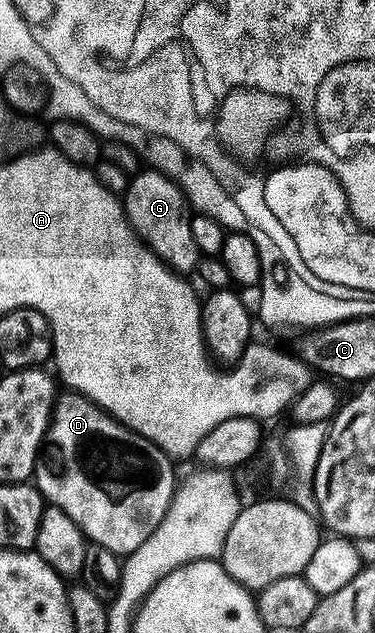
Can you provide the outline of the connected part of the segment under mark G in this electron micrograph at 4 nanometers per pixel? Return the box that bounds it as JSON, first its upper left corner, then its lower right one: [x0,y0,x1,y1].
[124,167,200,275]

